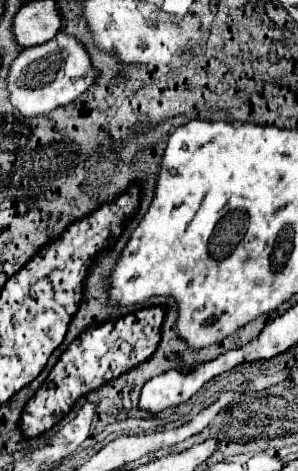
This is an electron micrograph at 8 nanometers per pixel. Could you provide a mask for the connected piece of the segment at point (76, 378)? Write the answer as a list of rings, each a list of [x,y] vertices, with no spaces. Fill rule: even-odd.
[[[147,307],[137,313],[125,315],[121,319],[95,325],[87,329],[85,333],[81,333],[55,363],[57,375],[51,379],[53,383],[43,385],[27,401],[21,421],[19,421],[19,431],[23,439],[43,435],[73,409],[79,397],[85,397],[87,393],[103,387],[111,379],[117,379],[119,375],[127,373],[129,369],[149,359],[161,339],[161,323],[163,323],[163,309]]]

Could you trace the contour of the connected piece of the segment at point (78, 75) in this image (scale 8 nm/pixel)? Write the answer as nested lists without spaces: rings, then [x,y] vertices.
[[[57,33],[55,39],[45,45],[23,49],[21,55],[9,67],[7,91],[9,101],[21,115],[47,115],[53,109],[71,103],[77,99],[95,79],[95,69],[91,67],[89,55],[81,43],[77,43],[71,35]]]

